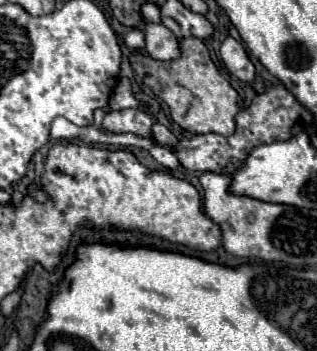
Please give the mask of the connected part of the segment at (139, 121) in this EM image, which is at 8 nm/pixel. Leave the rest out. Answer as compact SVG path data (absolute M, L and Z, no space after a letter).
M121 109L121 111L109 111L103 117L103 129L111 131L111 133L133 133L139 137L147 137L153 143L157 143L153 139L151 133L151 125L155 123L153 115L147 111L139 111L139 109Z

